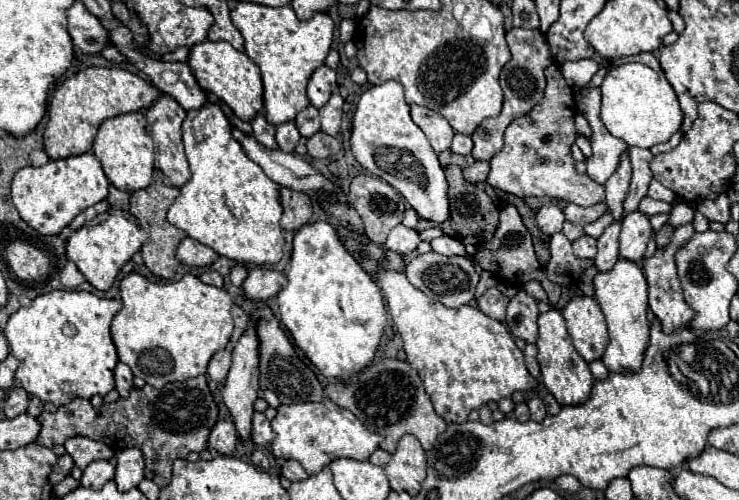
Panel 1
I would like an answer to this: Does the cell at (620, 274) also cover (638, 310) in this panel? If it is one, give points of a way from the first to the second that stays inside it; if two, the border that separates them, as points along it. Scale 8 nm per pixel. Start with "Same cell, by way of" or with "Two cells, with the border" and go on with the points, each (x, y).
Same cell, by way of (630, 288)

